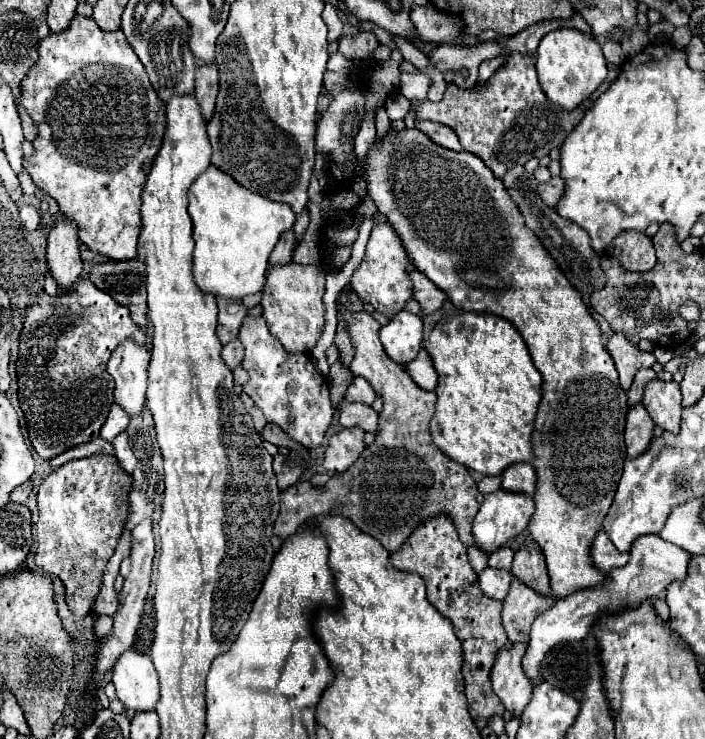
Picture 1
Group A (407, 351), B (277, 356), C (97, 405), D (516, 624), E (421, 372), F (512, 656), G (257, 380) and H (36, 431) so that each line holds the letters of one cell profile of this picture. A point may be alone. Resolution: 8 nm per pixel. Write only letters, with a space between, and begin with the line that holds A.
A
B G
C H
D
E
F

